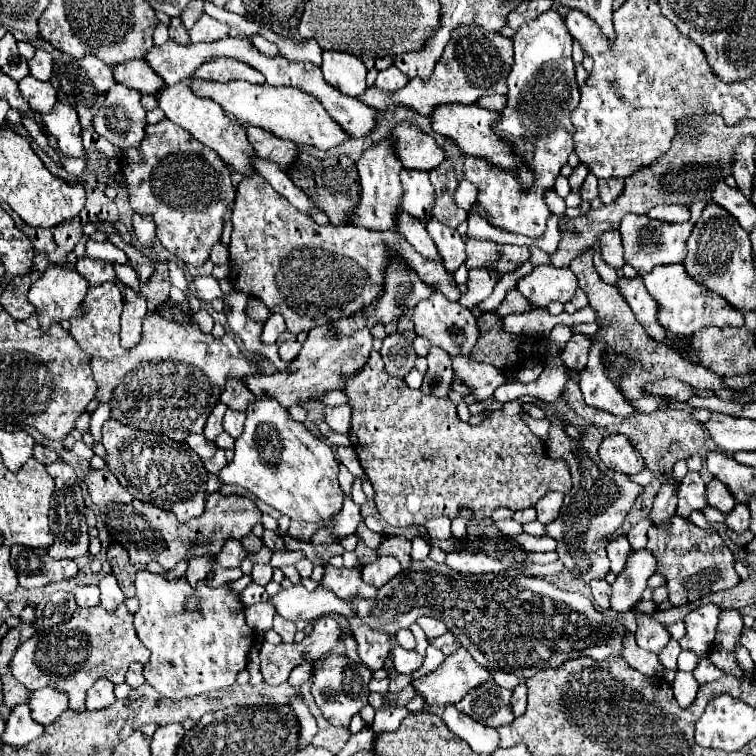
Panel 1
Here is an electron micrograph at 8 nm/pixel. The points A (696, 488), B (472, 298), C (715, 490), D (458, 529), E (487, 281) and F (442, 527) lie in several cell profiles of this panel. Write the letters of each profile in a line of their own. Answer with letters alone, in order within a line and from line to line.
A
B E
C
D
F

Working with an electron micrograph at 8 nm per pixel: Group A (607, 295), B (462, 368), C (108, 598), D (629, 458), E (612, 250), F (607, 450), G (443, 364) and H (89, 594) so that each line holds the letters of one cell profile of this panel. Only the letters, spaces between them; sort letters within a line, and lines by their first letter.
A
B
C
D F
E
G
H

